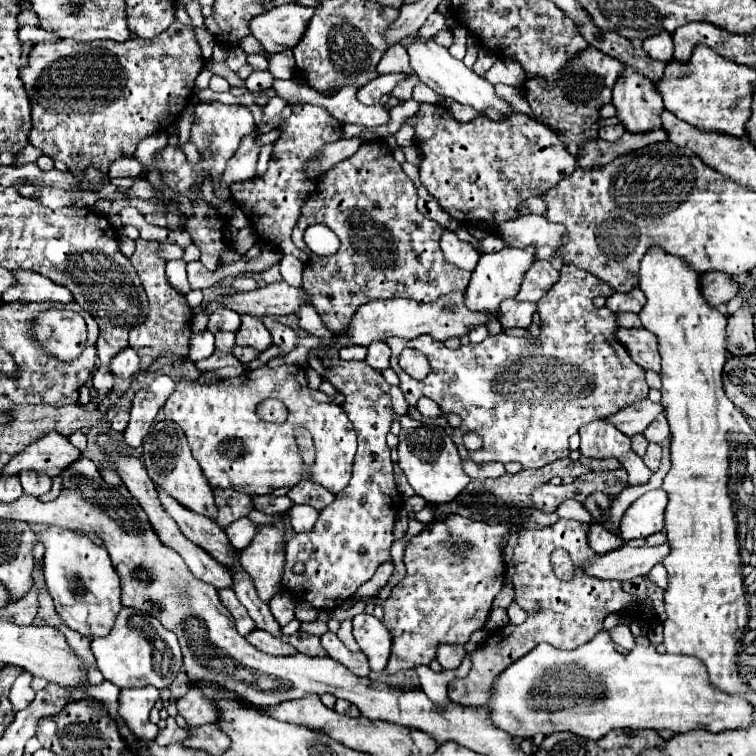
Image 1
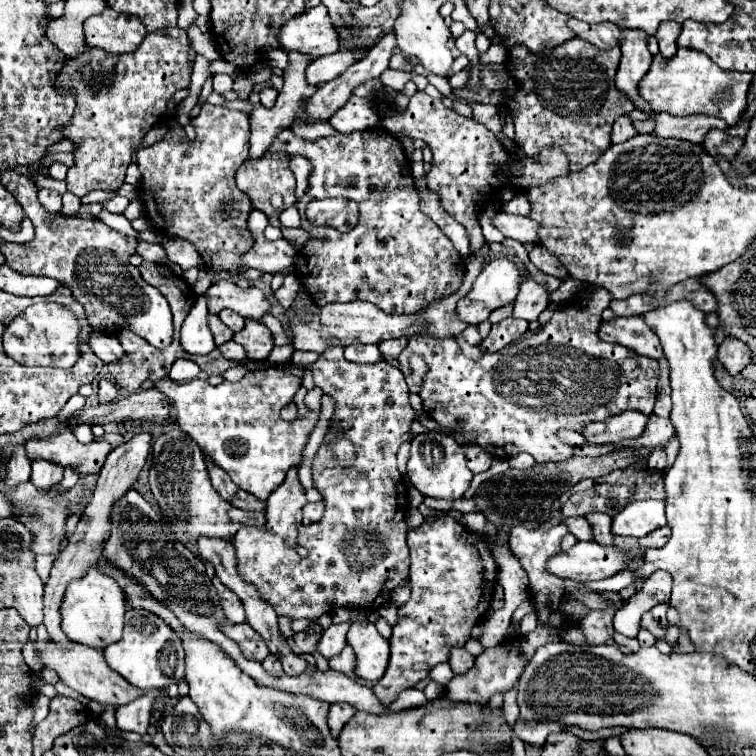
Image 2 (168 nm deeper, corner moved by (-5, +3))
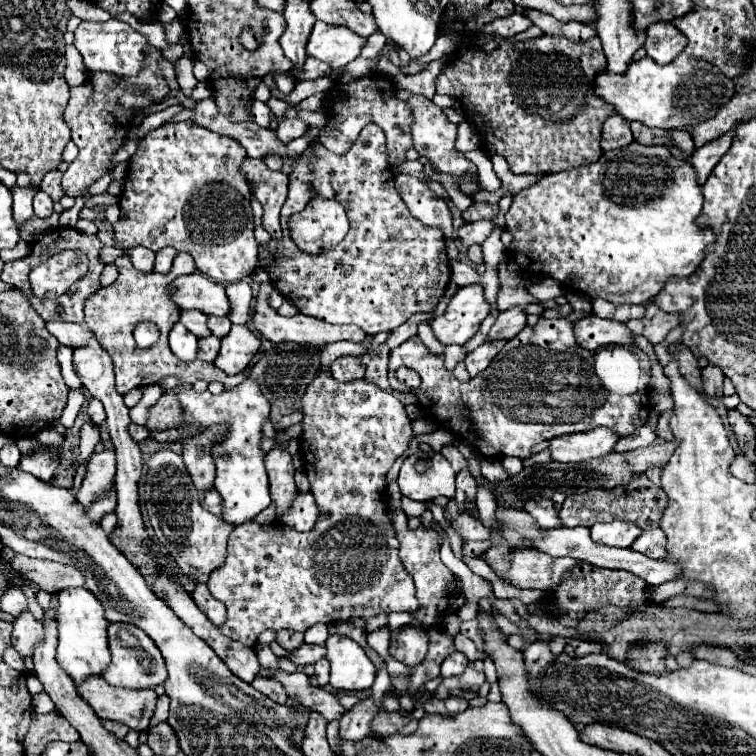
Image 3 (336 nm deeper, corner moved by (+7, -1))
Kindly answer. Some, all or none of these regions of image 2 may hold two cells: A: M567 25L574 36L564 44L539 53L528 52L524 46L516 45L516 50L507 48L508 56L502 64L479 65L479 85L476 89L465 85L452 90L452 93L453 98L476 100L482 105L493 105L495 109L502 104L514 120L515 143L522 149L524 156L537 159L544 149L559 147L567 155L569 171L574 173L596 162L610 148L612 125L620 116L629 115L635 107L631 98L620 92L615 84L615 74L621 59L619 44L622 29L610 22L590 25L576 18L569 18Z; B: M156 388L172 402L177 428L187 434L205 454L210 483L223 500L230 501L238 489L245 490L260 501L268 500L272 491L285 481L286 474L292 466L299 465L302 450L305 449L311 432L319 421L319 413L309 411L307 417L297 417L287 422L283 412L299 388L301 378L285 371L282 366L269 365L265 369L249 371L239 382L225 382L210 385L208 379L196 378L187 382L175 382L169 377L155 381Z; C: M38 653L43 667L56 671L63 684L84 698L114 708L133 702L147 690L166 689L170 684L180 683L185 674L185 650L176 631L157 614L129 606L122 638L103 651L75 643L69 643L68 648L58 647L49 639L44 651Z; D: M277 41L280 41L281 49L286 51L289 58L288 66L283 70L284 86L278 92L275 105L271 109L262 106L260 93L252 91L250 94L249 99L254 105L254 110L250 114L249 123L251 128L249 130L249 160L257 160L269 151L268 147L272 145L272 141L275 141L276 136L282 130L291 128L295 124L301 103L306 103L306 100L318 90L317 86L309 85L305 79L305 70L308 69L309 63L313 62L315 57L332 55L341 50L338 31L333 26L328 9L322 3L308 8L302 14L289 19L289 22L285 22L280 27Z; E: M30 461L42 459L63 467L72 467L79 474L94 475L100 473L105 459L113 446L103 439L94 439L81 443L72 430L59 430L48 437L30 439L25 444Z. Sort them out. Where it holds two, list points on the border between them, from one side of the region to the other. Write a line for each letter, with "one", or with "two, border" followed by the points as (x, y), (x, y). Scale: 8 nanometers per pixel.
A: two, border (574, 35), (601, 49), (608, 49), (615, 45), (618, 46)
B: two, border (205, 455), (223, 469), (238, 488)
C: two, border (103, 651), (103, 658), (110, 667), (136, 687), (146, 690)
D: two, border (287, 53), (295, 49), (315, 56)
E: one

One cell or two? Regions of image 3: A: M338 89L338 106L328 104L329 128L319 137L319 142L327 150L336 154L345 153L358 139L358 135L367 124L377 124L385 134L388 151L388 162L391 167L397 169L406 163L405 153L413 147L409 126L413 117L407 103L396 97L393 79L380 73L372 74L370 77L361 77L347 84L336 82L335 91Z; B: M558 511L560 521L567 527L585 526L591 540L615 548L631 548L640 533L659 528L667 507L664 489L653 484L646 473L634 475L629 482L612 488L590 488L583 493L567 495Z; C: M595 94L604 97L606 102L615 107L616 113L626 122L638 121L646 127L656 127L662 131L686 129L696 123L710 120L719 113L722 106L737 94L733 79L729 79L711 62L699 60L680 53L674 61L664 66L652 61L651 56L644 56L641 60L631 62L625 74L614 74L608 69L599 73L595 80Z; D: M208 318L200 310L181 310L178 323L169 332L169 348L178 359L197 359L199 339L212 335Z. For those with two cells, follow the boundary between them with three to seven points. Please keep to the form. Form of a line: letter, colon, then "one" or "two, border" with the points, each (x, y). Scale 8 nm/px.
A: one
B: two, border (589, 529), (597, 521), (628, 518), (643, 530)
C: one
D: two, border (178, 321), (189, 329), (199, 338)

